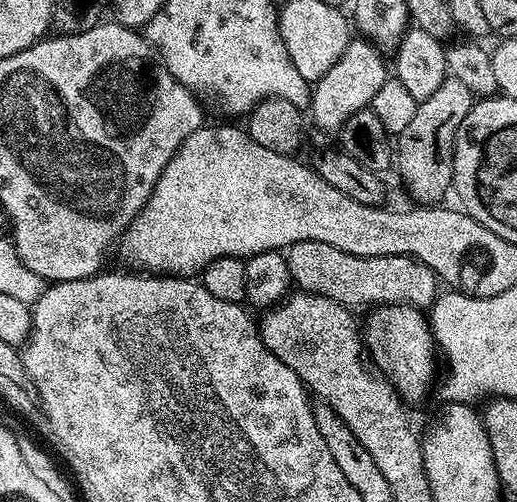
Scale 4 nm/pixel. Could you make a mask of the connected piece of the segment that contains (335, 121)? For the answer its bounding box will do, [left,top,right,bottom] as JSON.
[311,39,387,130]

